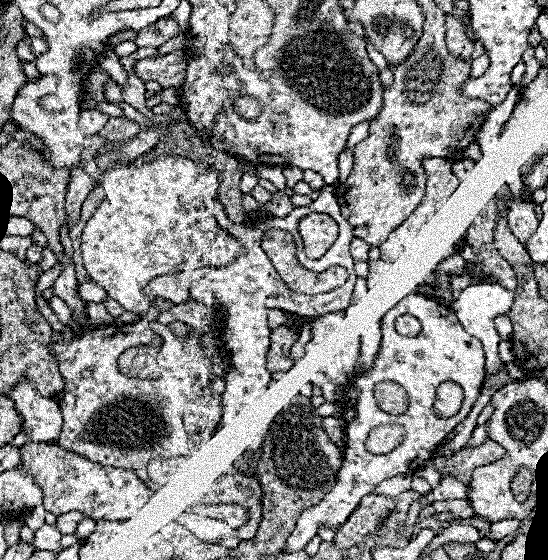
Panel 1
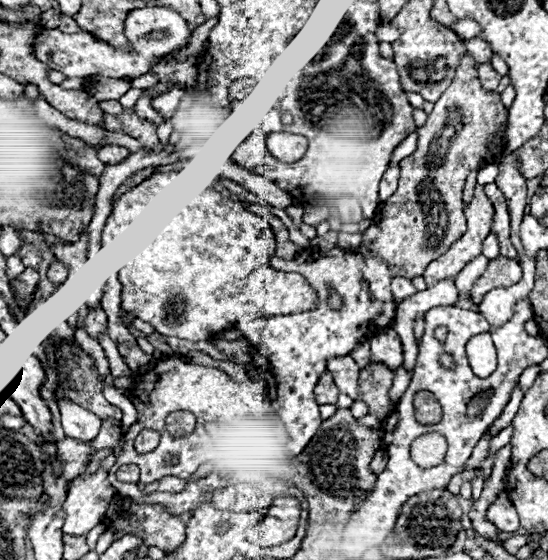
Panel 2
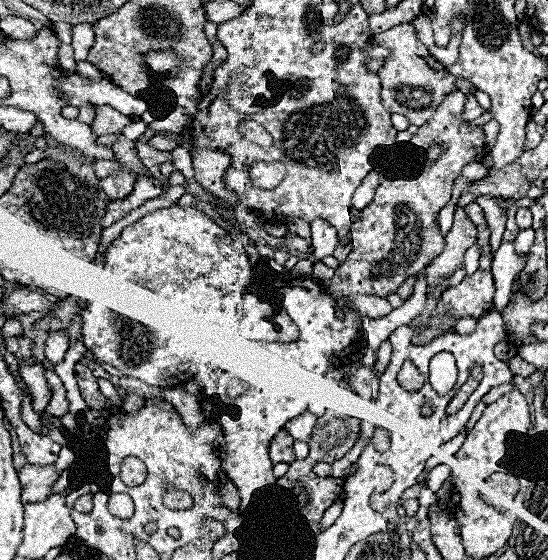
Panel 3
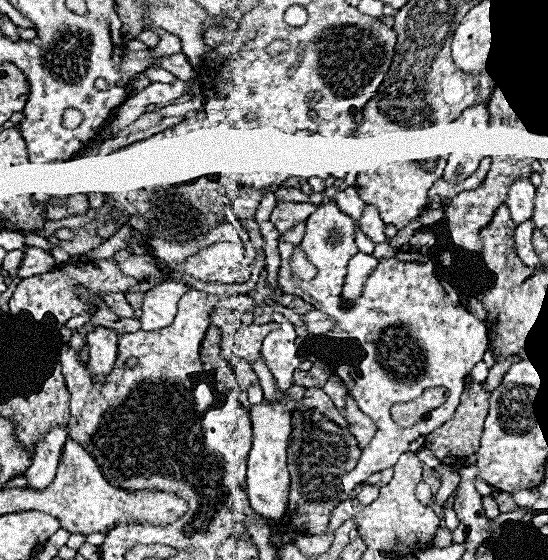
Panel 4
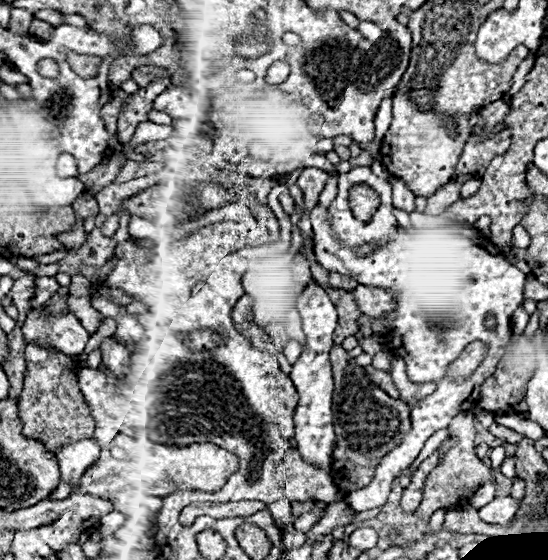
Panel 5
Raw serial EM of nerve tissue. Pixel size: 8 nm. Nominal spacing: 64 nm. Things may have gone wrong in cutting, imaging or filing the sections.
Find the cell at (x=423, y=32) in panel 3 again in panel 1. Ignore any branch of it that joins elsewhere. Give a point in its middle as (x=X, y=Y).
(x=424, y=114)

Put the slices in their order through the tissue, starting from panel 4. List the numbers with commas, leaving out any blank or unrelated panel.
4, 5, 1, 2, 3

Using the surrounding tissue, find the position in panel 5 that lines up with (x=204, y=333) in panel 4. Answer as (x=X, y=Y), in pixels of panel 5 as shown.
(x=238, y=298)

